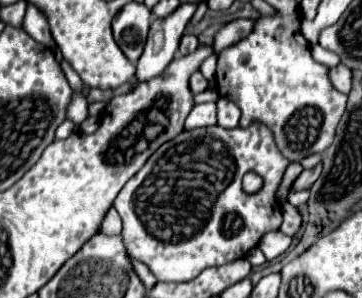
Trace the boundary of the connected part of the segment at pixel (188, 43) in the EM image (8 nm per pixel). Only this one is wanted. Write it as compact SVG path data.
M185 34L183 38L181 38L181 46L179 46L179 54L191 54L195 48L199 46L199 42L197 42L197 36L193 36L193 34Z

